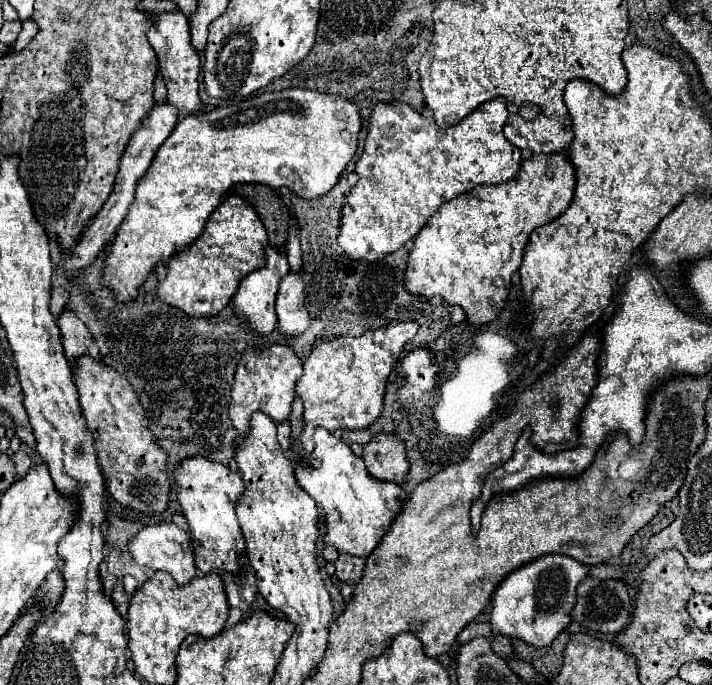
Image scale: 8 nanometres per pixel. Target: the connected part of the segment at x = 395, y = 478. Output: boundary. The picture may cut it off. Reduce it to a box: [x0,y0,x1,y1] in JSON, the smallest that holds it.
[363,431,409,485]

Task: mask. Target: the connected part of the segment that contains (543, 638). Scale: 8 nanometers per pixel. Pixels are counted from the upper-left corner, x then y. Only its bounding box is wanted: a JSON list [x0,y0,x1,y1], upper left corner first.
[493,555,587,647]

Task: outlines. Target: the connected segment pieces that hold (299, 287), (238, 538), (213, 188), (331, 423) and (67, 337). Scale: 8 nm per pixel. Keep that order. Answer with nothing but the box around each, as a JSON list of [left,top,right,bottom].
[[275,271,309,335],[173,457,245,573],[103,89,361,301],[297,321,417,453],[57,309,99,361]]

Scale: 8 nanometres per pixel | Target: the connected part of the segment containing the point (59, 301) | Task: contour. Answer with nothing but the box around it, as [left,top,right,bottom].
[51,287,69,315]

